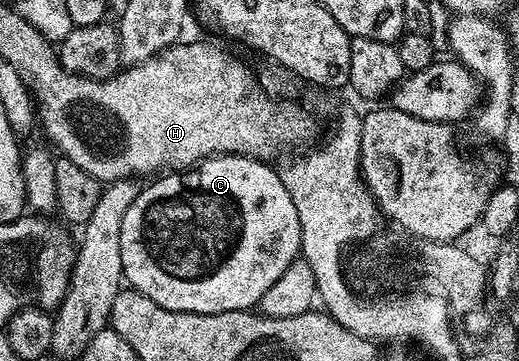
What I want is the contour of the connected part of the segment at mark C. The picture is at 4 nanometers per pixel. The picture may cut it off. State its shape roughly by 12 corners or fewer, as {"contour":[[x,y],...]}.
{"contour":[[208,157],[140,188],[126,284],[247,311],[303,247],[278,172]]}

